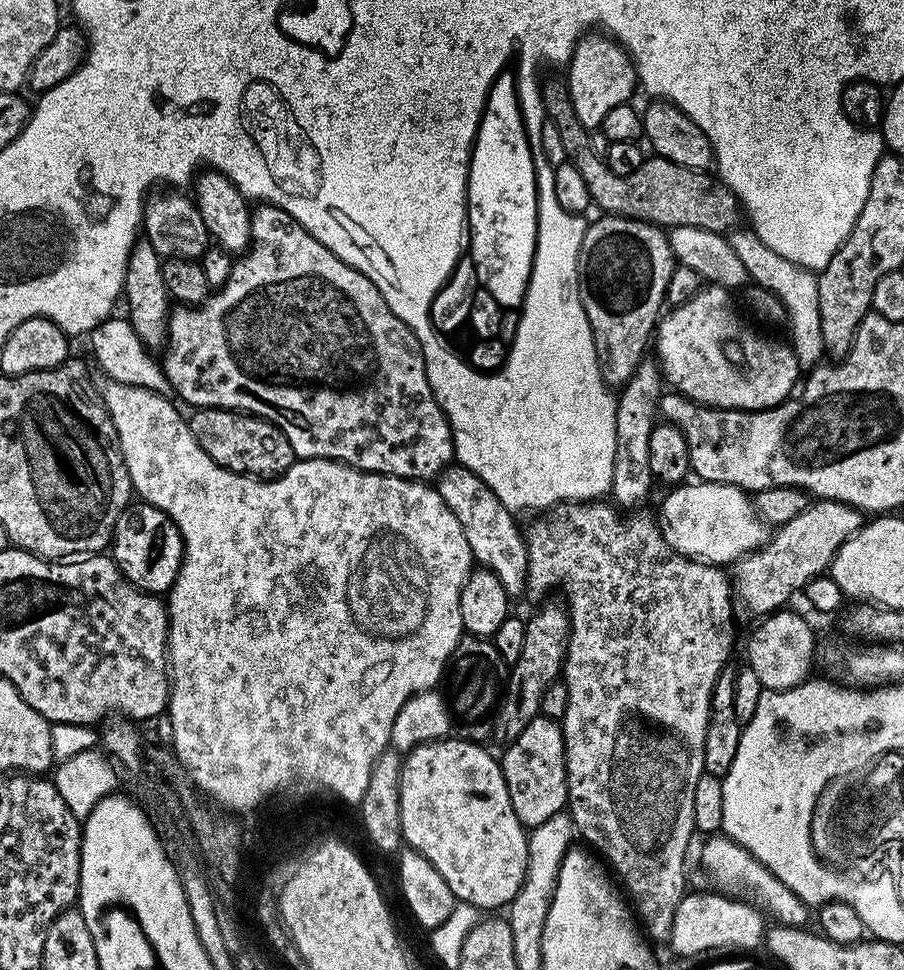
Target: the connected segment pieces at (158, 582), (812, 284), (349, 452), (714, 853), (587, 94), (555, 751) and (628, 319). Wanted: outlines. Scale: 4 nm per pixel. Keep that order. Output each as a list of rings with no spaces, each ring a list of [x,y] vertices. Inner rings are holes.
[[[133,502],[122,510],[118,522],[112,531],[112,543],[110,555],[118,570],[134,587],[142,592],[153,594],[167,594],[172,591],[174,582],[178,578],[178,570],[184,561],[184,543],[180,537],[178,526],[162,510],[158,510],[153,504]]]
[[[736,228],[728,237],[728,248],[734,250],[738,260],[746,268],[749,279],[757,286],[772,292],[783,302],[786,318],[792,324],[792,340],[790,347],[793,352],[824,352],[824,339],[822,338],[821,314],[818,303],[817,275],[811,270],[790,262],[780,254],[775,254],[755,232],[750,228]]]
[[[257,203],[251,209],[250,238],[248,247],[235,257],[236,265],[228,272],[224,285],[213,291],[208,299],[199,306],[176,306],[171,309],[168,318],[166,347],[163,349],[162,369],[168,379],[169,389],[177,392],[186,403],[198,408],[230,408],[237,412],[246,412],[260,416],[276,424],[286,434],[294,454],[301,460],[336,460],[339,464],[349,464],[361,472],[381,472],[387,476],[401,476],[407,480],[421,482],[435,481],[443,468],[453,463],[452,427],[448,425],[446,414],[438,406],[432,393],[430,382],[426,378],[426,362],[420,349],[418,338],[386,306],[386,298],[356,268],[350,267],[342,258],[338,258],[318,238],[314,238],[286,210],[273,204]]]
[[[712,834],[705,840],[707,841],[702,848],[700,858],[707,874],[717,885],[714,885],[717,889],[732,894],[742,894],[738,892],[744,891],[753,894],[777,919],[775,921],[783,927],[805,927],[807,925],[806,922],[810,917],[808,905],[781,882],[774,873],[762,866],[741,844],[723,834]]]
[[[585,34],[581,36],[572,51],[572,59],[566,65],[566,79],[568,81],[568,93],[574,102],[574,114],[578,114],[578,122],[582,122],[589,130],[599,129],[602,118],[614,110],[614,106],[627,104],[633,98],[632,91],[637,91],[636,67],[632,65],[632,57],[625,52],[623,46],[613,37],[607,34]]]
[[[535,716],[507,745],[504,756],[499,757],[500,769],[506,780],[506,790],[510,794],[510,806],[525,829],[542,826],[546,818],[565,811],[568,802],[568,775],[566,774],[566,754],[564,753],[564,730],[557,721],[548,716]]]
[[[604,214],[599,218],[584,231],[578,254],[580,301],[590,322],[605,384],[623,386],[645,357],[647,346],[649,349],[662,316],[660,307],[666,304],[666,286],[670,286],[672,271],[678,265],[665,229],[626,216]]]

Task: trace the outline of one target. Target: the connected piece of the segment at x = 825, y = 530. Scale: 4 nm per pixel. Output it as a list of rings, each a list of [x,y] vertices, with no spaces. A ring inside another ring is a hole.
[[[813,499],[798,518],[790,518],[790,522],[779,525],[771,533],[769,540],[756,552],[751,552],[747,556],[741,557],[734,564],[734,569],[730,579],[734,585],[735,595],[756,615],[756,618],[763,618],[777,610],[783,609],[784,604],[792,595],[799,593],[816,576],[823,576],[831,569],[832,560],[836,556],[836,551],[866,522],[859,508],[843,504],[837,500]]]

